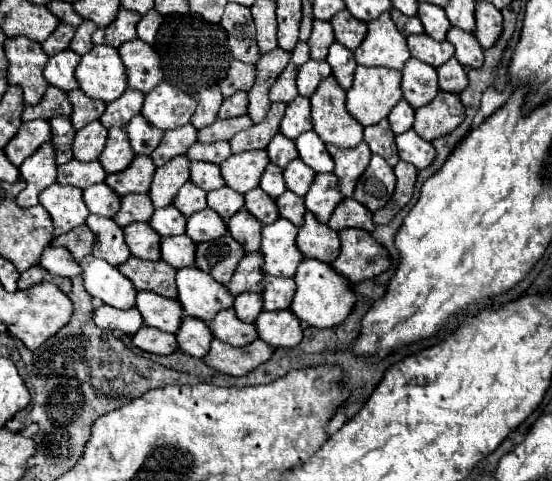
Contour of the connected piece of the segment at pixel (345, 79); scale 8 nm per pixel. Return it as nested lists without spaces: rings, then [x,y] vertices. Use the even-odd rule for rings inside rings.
[[[333,42],[331,48],[329,48],[327,62],[329,62],[329,66],[333,70],[333,76],[339,82],[339,86],[343,90],[349,90],[351,82],[353,82],[353,72],[355,72],[355,66],[357,66],[355,58],[353,58],[353,52],[349,52],[339,42]]]

